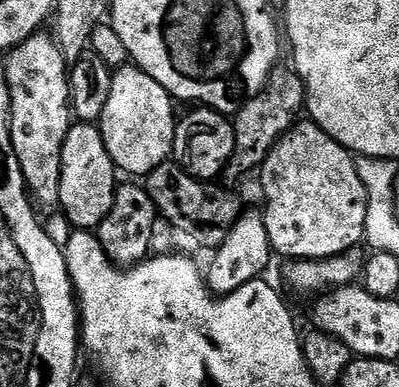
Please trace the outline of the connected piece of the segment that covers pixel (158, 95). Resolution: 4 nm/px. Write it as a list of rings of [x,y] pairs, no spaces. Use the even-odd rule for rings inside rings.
[[[124,67],[112,72],[109,99],[97,124],[116,170],[146,175],[172,156],[171,144],[177,124],[174,107],[171,94],[145,70]]]

